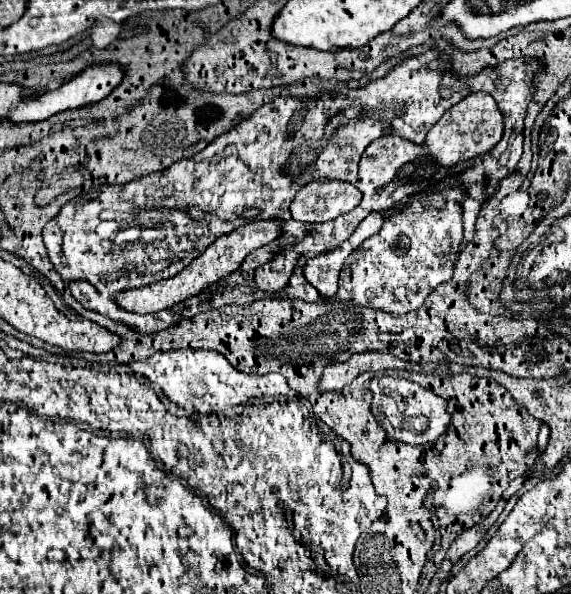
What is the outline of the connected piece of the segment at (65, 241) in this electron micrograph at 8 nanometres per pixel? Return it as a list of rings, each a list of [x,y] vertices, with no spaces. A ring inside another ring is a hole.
[[[426,51],[426,55],[412,57],[404,61],[404,65],[394,67],[386,77],[368,83],[368,87],[358,89],[358,91],[342,91],[334,95],[322,95],[320,99],[294,99],[294,97],[276,97],[274,101],[262,105],[248,121],[242,121],[234,131],[234,139],[226,139],[226,163],[214,163],[214,167],[194,167],[194,175],[186,179],[182,175],[182,167],[174,167],[174,163],[166,171],[150,173],[146,177],[134,179],[126,185],[102,185],[96,189],[90,189],[86,193],[80,193],[78,197],[70,199],[60,213],[50,219],[42,231],[44,235],[44,245],[48,249],[48,257],[54,263],[54,269],[60,273],[60,277],[70,283],[76,279],[84,279],[94,285],[98,291],[96,299],[96,311],[108,315],[114,321],[122,323],[140,323],[140,319],[152,319],[152,315],[138,315],[122,309],[116,303],[116,295],[120,291],[136,289],[154,283],[154,263],[158,263],[160,251],[168,251],[168,247],[174,247],[174,241],[188,241],[188,229],[202,225],[204,237],[214,241],[216,235],[212,231],[230,233],[242,223],[258,221],[258,219],[268,219],[268,217],[288,217],[288,207],[296,193],[310,181],[316,179],[342,179],[356,183],[358,181],[358,167],[350,165],[340,165],[338,155],[342,149],[348,149],[354,145],[360,145],[360,153],[364,147],[374,141],[378,135],[398,135],[412,143],[422,143],[426,139],[430,127],[442,117],[444,111],[448,111],[452,105],[458,101],[466,99],[472,89],[474,91],[484,91],[488,95],[494,95],[498,109],[504,117],[504,134],[502,141],[484,155],[484,169],[494,169],[494,179],[490,179],[490,187],[486,189],[484,197],[492,195],[500,181],[516,169],[516,163],[522,155],[522,125],[526,117],[526,107],[530,103],[530,91],[532,91],[532,79],[538,71],[540,65],[536,63],[526,63],[526,59],[510,59],[504,63],[498,63],[494,67],[486,67],[472,79],[454,79],[448,69],[448,59],[438,55],[438,51]]]

